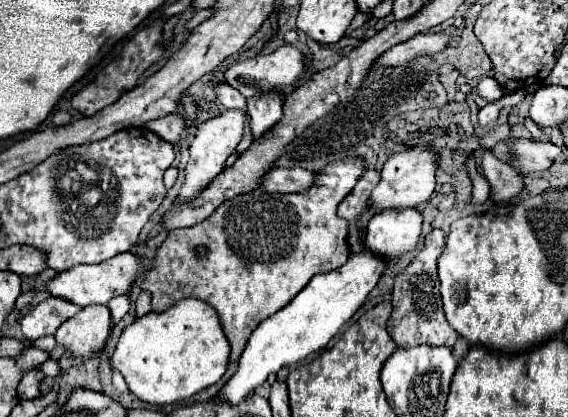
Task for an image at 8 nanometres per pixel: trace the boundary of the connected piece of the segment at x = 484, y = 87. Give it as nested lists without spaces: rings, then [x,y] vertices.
[[[485,77],[485,79],[481,79],[479,81],[479,85],[477,85],[477,93],[483,97],[483,99],[487,99],[487,101],[499,101],[501,97],[503,97],[503,93],[501,93],[501,85],[495,81],[495,79],[489,79],[489,77]]]

